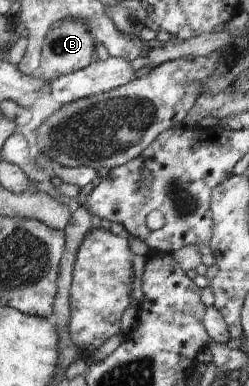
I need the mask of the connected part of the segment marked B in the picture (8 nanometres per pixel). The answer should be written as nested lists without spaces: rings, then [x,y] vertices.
[[[68,19],[64,21],[58,28],[53,28],[47,34],[46,43],[43,47],[43,61],[38,76],[50,84],[58,77],[86,69],[96,60],[96,47],[98,45],[97,38],[90,31],[90,25],[86,25],[86,21],[78,21],[78,19]]]

